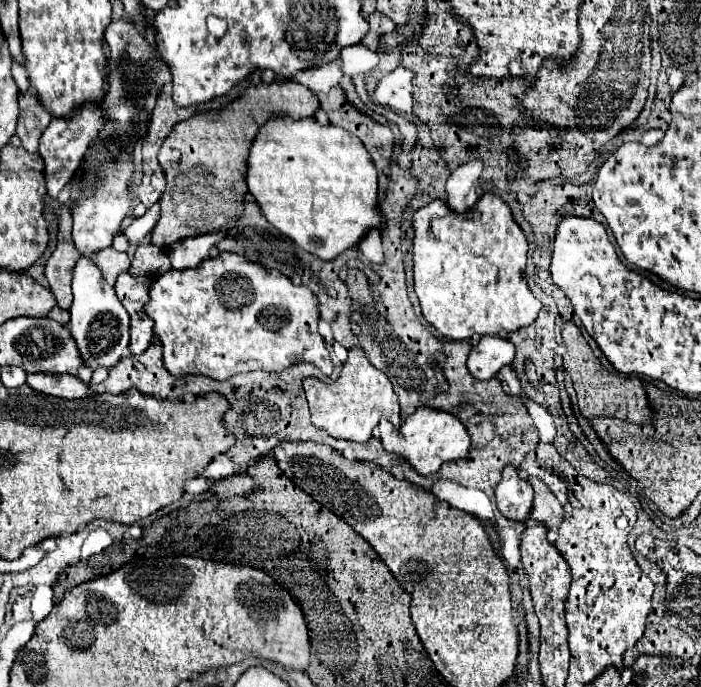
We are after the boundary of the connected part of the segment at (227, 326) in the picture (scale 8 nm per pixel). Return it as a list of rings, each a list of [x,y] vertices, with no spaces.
[[[221,253],[197,269],[171,269],[153,281],[149,297],[145,313],[155,323],[153,331],[163,345],[163,361],[171,375],[195,373],[225,381],[245,371],[281,371],[301,361],[317,365],[325,375],[333,371],[329,351],[317,331],[319,303],[315,293],[305,285],[295,285],[281,271],[265,269],[237,253]]]

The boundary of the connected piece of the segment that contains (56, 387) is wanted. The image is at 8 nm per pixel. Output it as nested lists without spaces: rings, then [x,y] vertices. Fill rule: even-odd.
[[[31,373],[27,377],[29,387],[35,391],[55,395],[61,399],[81,399],[89,395],[89,387],[77,377],[77,375],[43,375],[43,373]]]

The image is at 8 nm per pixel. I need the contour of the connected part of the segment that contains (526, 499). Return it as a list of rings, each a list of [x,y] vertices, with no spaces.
[[[507,465],[503,469],[501,481],[495,485],[497,509],[515,521],[527,519],[533,503],[533,487],[527,479],[519,477],[519,469]]]

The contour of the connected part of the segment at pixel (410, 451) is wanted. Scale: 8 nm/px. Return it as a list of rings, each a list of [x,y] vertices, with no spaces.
[[[417,407],[415,413],[411,413],[407,419],[403,419],[399,429],[395,429],[395,431],[385,429],[383,433],[385,433],[383,447],[393,455],[409,459],[411,467],[421,475],[435,473],[443,461],[465,457],[469,451],[469,445],[471,445],[467,429],[455,415],[451,415],[447,411],[429,409],[429,407]]]

